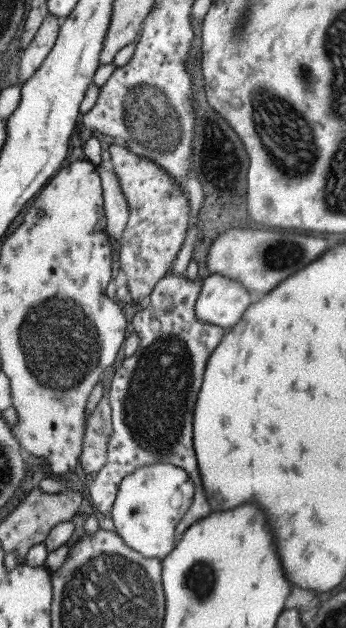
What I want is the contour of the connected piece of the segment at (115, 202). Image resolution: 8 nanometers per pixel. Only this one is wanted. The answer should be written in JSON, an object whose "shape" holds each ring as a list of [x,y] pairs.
{"shape":[[[106,160],[97,166],[99,176],[101,177],[101,187],[103,190],[103,200],[106,215],[106,229],[110,239],[120,241],[122,239],[122,231],[128,223],[128,215],[130,210],[122,193],[118,176],[114,172],[111,160]]]}

